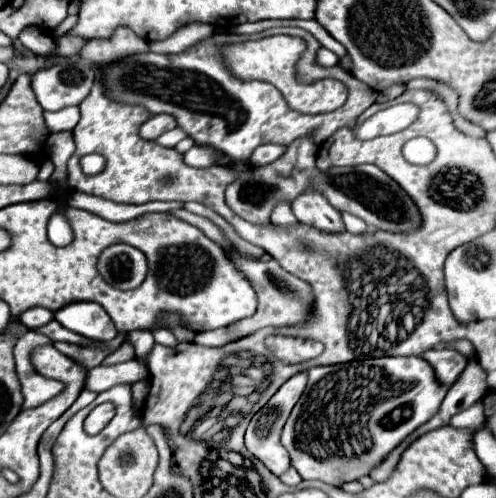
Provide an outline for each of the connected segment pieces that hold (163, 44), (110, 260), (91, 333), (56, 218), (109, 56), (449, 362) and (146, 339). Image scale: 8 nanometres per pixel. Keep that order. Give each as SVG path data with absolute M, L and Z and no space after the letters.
M192 22L190 26L180 26L180 30L172 36L168 36L168 40L160 40L160 42L152 42L150 50L152 52L162 52L162 54L178 54L184 52L186 48L190 48L192 44L200 42L202 38L210 36L214 32L214 26L208 26L204 22Z
M114 244L100 254L98 272L110 286L116 286L118 290L134 290L144 282L148 262L134 246Z
M72 302L62 306L54 312L54 320L58 320L66 330L74 330L88 340L106 342L118 334L104 308L96 302Z
M54 214L48 222L48 238L54 246L66 246L72 242L72 228L62 214Z
M118 26L112 34L112 38L106 40L90 40L78 54L82 54L88 62L96 66L104 66L108 62L114 62L128 54L148 52L148 42L132 34L128 26Z
M432 348L432 350L424 352L422 358L434 368L440 384L448 384L448 386L452 386L456 382L456 378L460 376L460 372L464 370L464 366L468 362L466 356L458 354L452 348Z
M134 330L134 332L128 334L128 342L132 342L134 348L136 348L136 360L142 366L146 366L146 358L152 352L152 346L154 346L152 332L148 332L148 330Z

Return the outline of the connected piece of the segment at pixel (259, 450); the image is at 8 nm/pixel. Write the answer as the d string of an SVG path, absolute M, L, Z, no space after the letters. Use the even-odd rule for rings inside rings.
M300 372L300 374L294 374L292 378L288 378L280 388L278 392L268 400L268 404L264 408L260 408L250 424L248 424L248 430L246 430L246 448L252 452L252 456L256 456L272 474L280 476L282 472L286 472L290 468L290 456L286 452L286 448L280 444L280 432L284 428L284 422L288 418L288 414L292 412L294 404L298 402L300 394L304 392L306 388L306 372Z

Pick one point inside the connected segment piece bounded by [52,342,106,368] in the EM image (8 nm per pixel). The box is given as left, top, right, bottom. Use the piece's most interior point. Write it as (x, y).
(86, 355)

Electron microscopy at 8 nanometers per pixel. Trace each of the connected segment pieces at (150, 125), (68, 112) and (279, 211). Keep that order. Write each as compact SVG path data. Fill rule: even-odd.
M156 114L156 116L150 116L150 118L142 124L140 136L142 136L144 140L154 140L154 138L158 138L160 134L164 134L164 132L176 128L176 126L178 126L178 124L176 124L176 118L172 118L170 114Z
M70 106L70 108L56 110L56 112L46 112L44 120L46 120L46 128L50 132L72 130L80 120L80 110L78 110L78 106Z
M278 204L278 206L274 208L270 220L272 220L276 226L294 226L294 224L298 224L296 216L294 216L292 210L290 210L290 204Z

